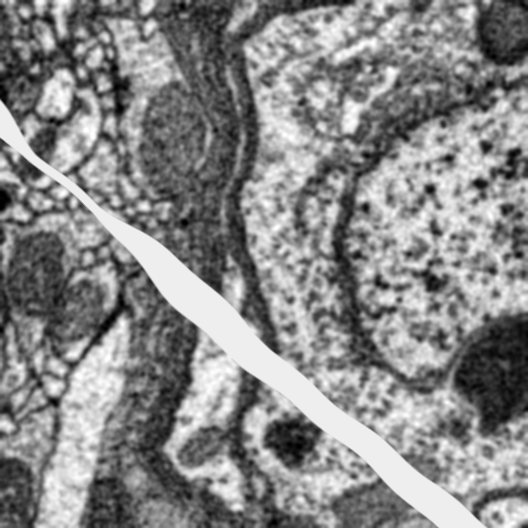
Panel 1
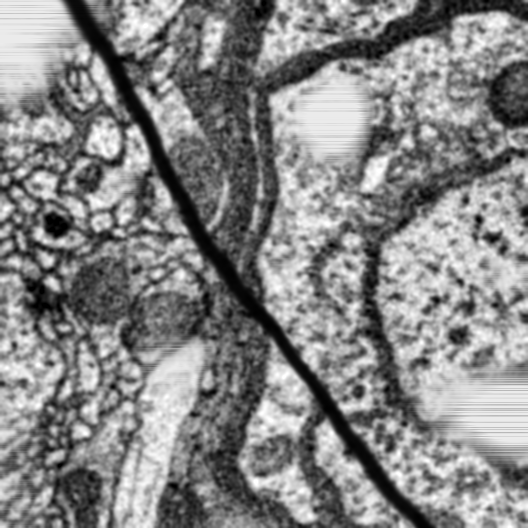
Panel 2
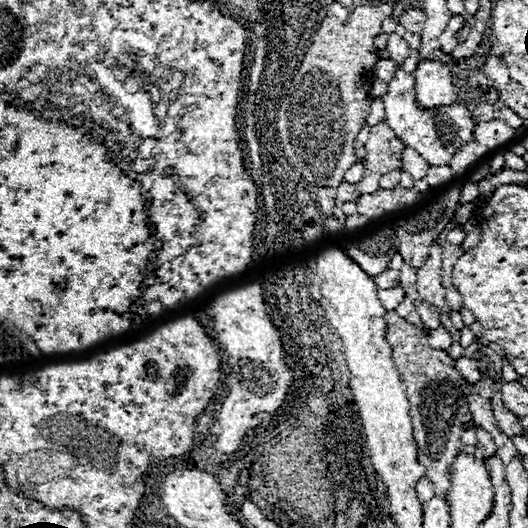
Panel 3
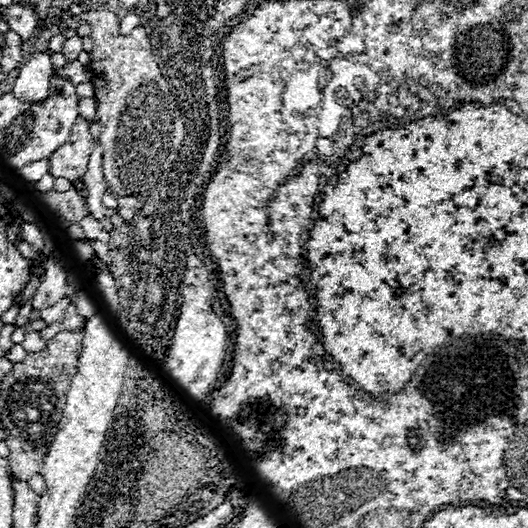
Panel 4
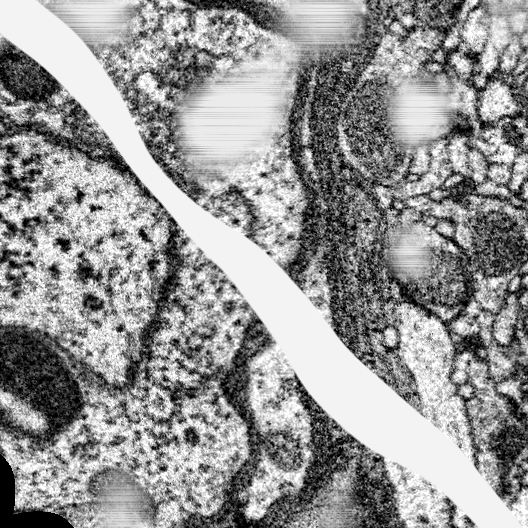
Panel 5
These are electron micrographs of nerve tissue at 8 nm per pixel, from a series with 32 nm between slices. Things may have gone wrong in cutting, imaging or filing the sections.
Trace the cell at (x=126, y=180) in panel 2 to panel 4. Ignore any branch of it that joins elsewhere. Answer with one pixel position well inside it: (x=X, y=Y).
(x=24, y=134)

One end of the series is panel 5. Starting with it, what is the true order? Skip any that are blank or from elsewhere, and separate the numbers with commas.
5, 2, 3, 1, 4

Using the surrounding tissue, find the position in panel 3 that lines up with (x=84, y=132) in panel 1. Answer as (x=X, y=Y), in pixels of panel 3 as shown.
(x=403, y=115)

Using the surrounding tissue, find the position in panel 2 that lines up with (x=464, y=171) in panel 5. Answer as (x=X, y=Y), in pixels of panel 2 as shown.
(x=139, y=215)

